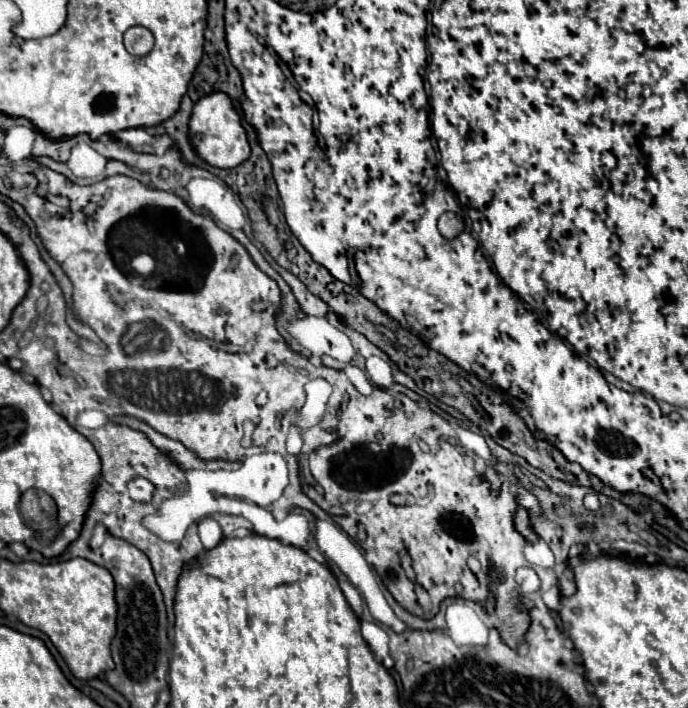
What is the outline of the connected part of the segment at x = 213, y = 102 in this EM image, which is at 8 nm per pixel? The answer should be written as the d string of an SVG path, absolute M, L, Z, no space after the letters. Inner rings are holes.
M223 91L205 95L203 99L199 99L199 103L195 103L189 131L191 131L191 139L195 143L199 157L215 167L231 169L231 167L237 167L239 163L243 163L251 155L247 131L241 125L241 117L239 117L237 109L233 107L231 97Z

